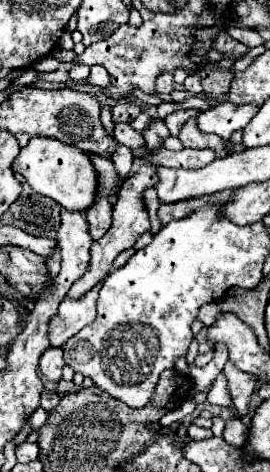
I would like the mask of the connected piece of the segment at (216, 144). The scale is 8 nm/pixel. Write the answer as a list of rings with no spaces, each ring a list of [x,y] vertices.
[[[189,119],[189,121],[181,127],[181,131],[179,131],[177,137],[181,139],[181,143],[183,143],[185,147],[191,147],[191,149],[205,149],[205,147],[209,147],[209,149],[213,149],[219,157],[225,157],[225,155],[227,155],[227,149],[223,147],[223,139],[217,137],[217,135],[201,133],[201,131],[197,129],[197,125],[195,125],[195,119]]]

